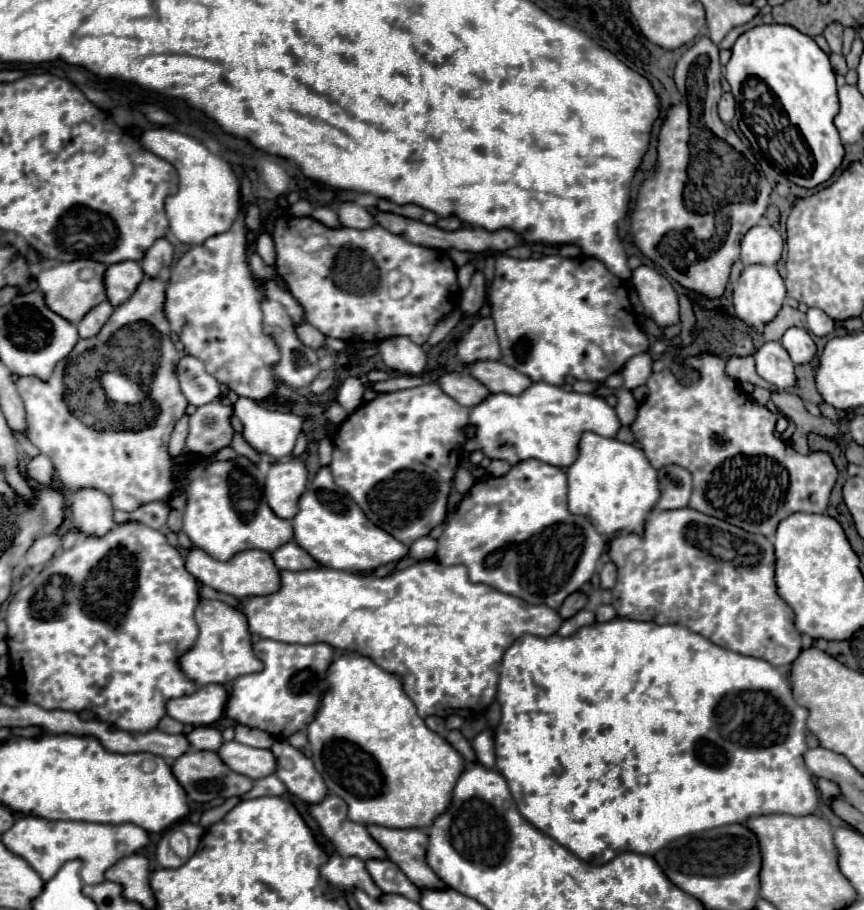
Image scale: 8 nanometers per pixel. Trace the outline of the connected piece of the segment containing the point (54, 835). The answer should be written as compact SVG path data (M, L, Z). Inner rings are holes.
M17 818L15 824L1 834L5 848L29 862L29 866L43 878L49 880L57 870L73 858L85 862L81 870L81 880L89 884L101 884L105 872L115 866L121 858L139 852L147 844L147 832L137 824L89 824L89 822L47 822L43 818ZM39 848L43 852L39 852Z

